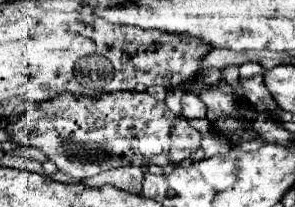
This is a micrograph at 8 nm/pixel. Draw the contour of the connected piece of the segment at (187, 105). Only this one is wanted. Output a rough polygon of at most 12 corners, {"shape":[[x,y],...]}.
{"shape":[[196,94],[182,96],[184,118],[204,118],[206,106]]}

